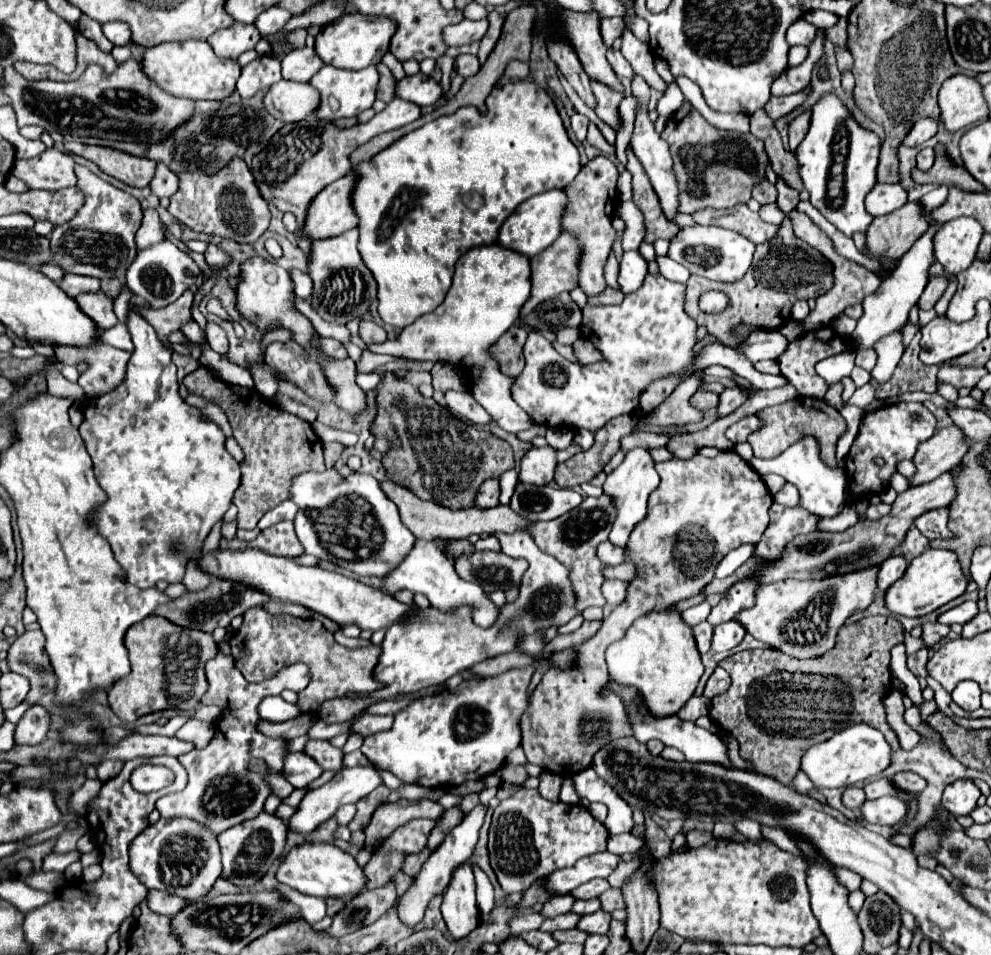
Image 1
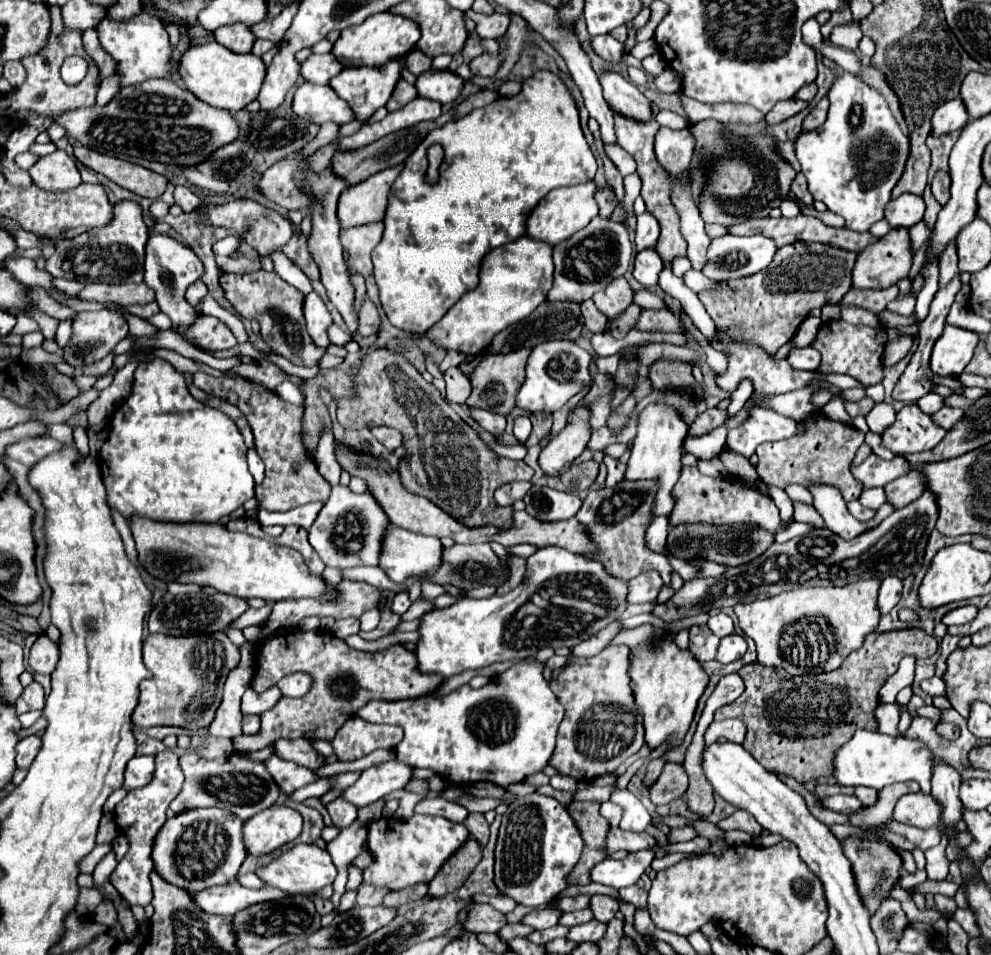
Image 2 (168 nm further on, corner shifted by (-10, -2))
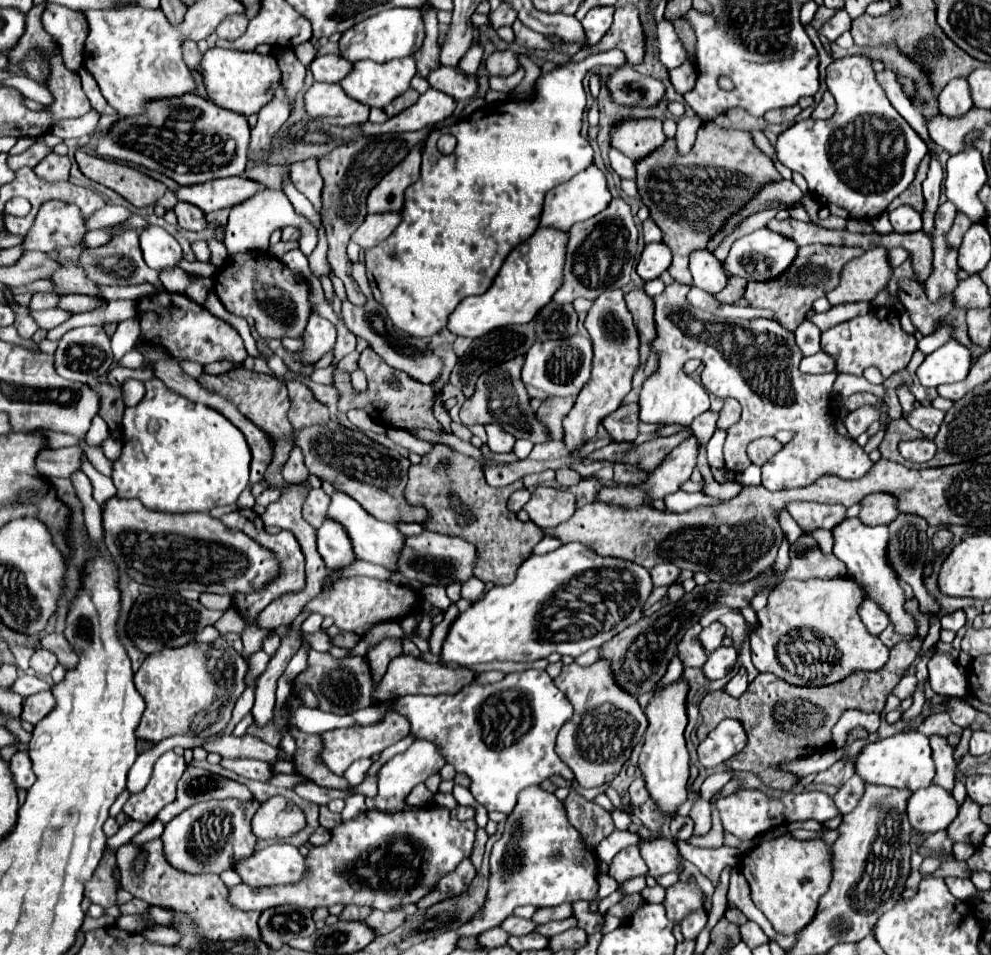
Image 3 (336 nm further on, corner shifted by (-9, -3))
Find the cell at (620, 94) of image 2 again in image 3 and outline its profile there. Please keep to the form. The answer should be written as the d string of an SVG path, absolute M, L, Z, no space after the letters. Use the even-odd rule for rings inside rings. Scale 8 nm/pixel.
M621 119L611 127L611 143L629 159L637 161L649 155L665 141L659 119Z

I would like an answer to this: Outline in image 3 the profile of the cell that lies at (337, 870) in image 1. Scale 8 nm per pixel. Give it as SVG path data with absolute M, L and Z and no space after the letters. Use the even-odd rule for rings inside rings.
M277 843L235 863L235 871L249 887L299 883L305 877L305 857L297 847Z

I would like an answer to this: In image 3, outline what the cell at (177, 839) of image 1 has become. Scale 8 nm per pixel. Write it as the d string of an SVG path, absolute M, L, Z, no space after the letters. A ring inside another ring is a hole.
M237 799L203 801L185 809L165 825L165 831L161 835L161 841L165 845L165 859L169 859L177 871L191 875L221 875L223 871L233 869L233 859L247 859L255 851L251 819L257 809L257 801L245 803Z

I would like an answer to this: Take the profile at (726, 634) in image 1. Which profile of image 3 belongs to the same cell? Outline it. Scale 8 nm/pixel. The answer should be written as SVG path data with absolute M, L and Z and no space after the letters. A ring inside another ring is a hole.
M721 645L717 651L711 653L711 657L707 657L707 663L703 665L703 673L709 679L721 679L721 677L725 677L733 669L735 661L737 661L735 647Z

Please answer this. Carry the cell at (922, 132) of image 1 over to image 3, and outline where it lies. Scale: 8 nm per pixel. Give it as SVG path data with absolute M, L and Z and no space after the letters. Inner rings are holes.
M953 79L939 95L939 111L949 117L961 117L973 107L965 79Z

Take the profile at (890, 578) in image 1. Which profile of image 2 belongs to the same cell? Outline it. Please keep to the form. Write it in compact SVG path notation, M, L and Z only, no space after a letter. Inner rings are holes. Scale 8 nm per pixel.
M884 578L882 586L880 586L880 594L878 594L878 610L880 614L888 614L898 602L900 602L900 594L902 594L902 580L900 578Z

